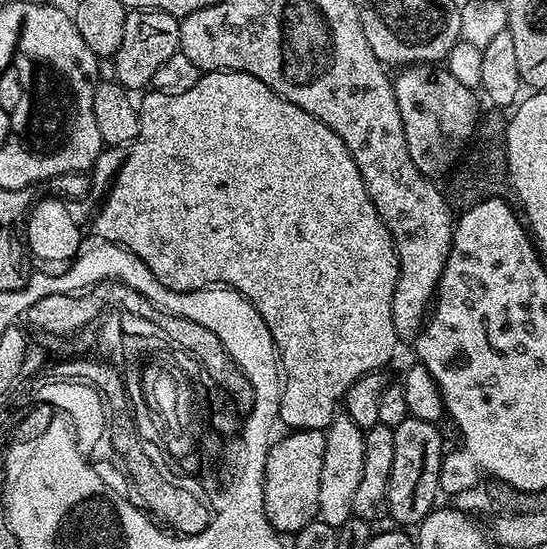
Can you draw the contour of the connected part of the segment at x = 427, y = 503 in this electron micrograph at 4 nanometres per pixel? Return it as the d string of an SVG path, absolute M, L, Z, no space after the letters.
M405 418L398 426L394 427L394 448L392 455L392 476L388 476L388 496L386 497L386 508L389 517L394 517L399 527L414 528L419 522L429 516L430 511L435 509L437 498L440 498L438 481L442 471L442 460L444 449L442 450L442 434L439 427L428 420L419 418Z

